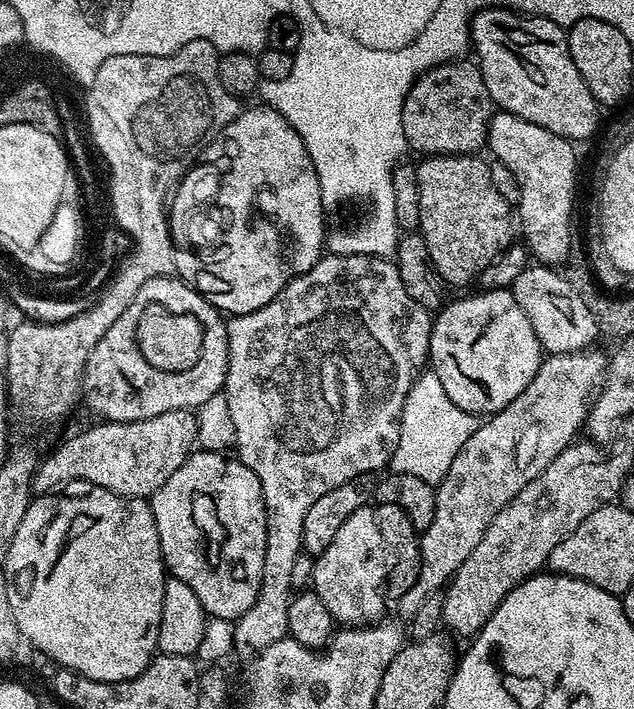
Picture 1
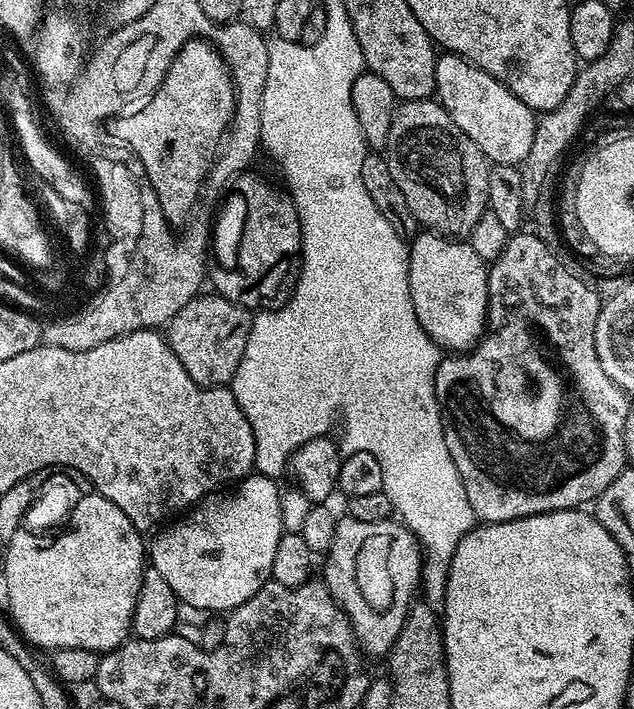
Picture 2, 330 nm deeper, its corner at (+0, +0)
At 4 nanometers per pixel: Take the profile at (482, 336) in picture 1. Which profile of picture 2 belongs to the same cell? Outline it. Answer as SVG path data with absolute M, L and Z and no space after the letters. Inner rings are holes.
M431 230L421 231L421 236L416 241L408 244L408 281L410 282L410 298L414 302L414 314L418 314L418 322L422 326L422 330L426 330L426 334L436 343L437 348L448 354L459 354L467 352L469 348L480 341L481 336L486 331L488 322L488 270L489 265L482 258L478 258L478 254L474 254L471 243L461 242L459 239L439 235Z

